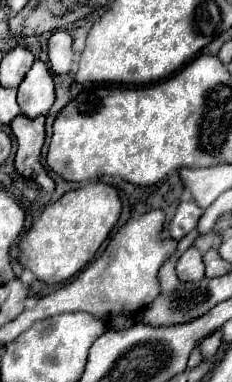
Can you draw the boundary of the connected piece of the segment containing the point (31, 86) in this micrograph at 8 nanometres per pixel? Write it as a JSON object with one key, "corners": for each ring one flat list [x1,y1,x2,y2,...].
{"corners":[[36,60,30,72,24,76,18,88,18,104,22,114,28,118,42,116,54,104,54,80,48,70,48,64]]}

